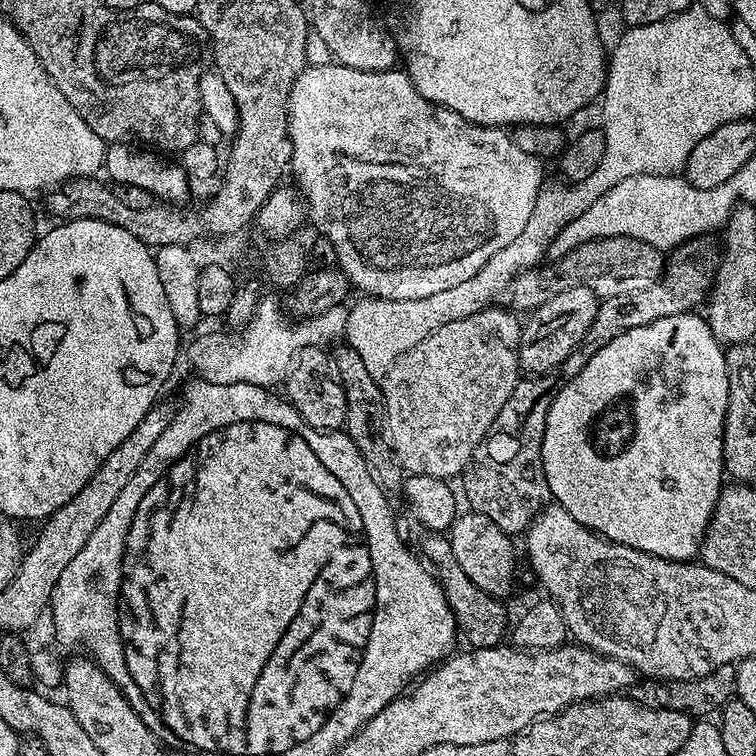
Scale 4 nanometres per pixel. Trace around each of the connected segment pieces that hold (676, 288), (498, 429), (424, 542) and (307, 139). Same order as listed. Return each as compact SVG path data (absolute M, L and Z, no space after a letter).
M697 238L687 240L667 253L664 272L660 279L654 281L646 290L638 290L625 296L610 296L600 300L600 309L582 342L566 358L562 366L563 379L573 380L606 346L606 342L614 342L618 334L626 334L626 330L634 330L634 326L650 326L650 322L658 322L658 318L670 318L674 314L696 312L699 304L703 305L709 299L712 291L712 281L716 279L716 267L720 265L720 252L711 244L711 239Z
M536 374L517 380L514 394L510 394L510 398L506 398L506 406L498 410L498 418L494 418L482 442L478 442L462 473L467 507L490 518L498 530L513 538L519 537L519 532L520 535L527 533L532 519L550 503L540 455L546 414L550 414L550 406L562 383L558 377L556 374Z
M429 531L424 535L428 536L424 536L420 540L419 555L426 561L427 567L439 580L442 590L446 594L448 605L452 607L452 613L456 619L459 639L463 643L465 640L468 643L465 645L469 649L497 647L503 641L500 639L503 636L505 639L510 632L510 619L508 620L508 612L504 609L505 601L486 594L486 590L474 586L474 582L470 582L470 578L466 578L466 570L462 570L462 566L458 566L458 562L454 558L452 541L447 535L434 531Z
M335 62L326 65L305 66L296 76L294 86L290 90L288 103L288 136L292 140L291 175L296 175L295 183L306 205L306 216L317 228L319 235L334 246L336 263L344 273L347 283L361 288L361 293L378 299L413 301L417 298L430 298L430 294L442 294L442 290L454 290L454 286L462 286L462 282L470 282L498 250L506 250L518 234L522 234L530 213L534 210L534 202L538 198L545 179L545 165L538 158L524 153L514 146L511 135L504 128L490 128L475 124L462 114L454 114L446 106L431 104L422 94L418 94L416 84L410 82L407 72L389 70L387 72L367 72L351 68Z

